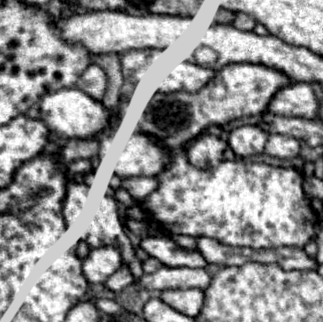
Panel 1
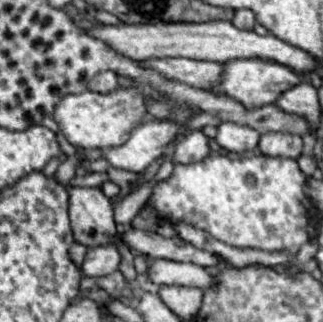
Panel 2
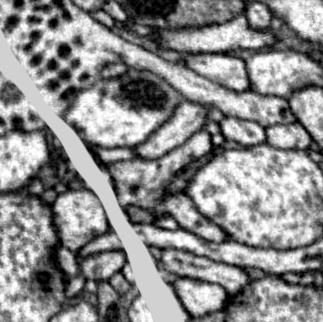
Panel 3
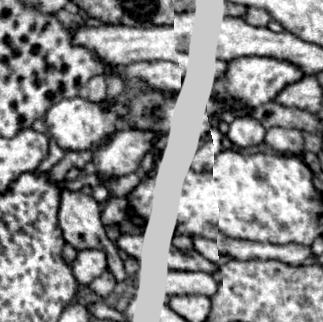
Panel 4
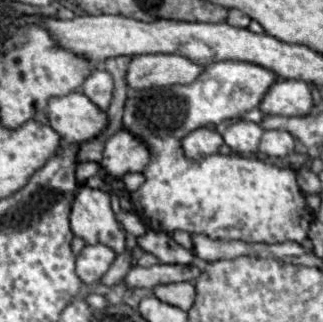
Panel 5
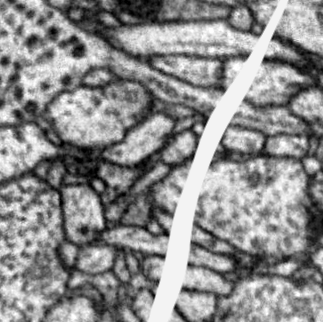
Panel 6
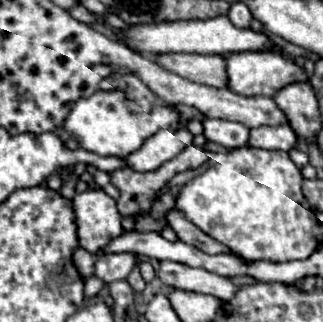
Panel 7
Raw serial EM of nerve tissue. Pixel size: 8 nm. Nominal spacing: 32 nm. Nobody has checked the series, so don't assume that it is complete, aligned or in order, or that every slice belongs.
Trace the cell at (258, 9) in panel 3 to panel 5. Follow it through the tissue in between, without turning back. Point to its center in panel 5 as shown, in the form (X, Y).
(236, 18)

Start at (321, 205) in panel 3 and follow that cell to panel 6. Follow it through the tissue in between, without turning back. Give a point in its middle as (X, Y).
(261, 205)

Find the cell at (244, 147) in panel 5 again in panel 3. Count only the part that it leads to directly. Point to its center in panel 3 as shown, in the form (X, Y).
(247, 134)

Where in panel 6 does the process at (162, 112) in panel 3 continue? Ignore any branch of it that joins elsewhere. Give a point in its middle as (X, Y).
(91, 118)

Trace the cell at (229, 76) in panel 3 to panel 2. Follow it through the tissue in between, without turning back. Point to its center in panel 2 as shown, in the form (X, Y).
(202, 75)

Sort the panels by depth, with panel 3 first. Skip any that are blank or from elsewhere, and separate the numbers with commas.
3, 7, 6, 2, 4, 1, 5

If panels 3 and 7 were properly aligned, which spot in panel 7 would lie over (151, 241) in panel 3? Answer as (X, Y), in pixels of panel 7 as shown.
(150, 251)

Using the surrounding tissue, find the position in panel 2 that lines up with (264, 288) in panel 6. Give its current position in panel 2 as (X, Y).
(258, 286)

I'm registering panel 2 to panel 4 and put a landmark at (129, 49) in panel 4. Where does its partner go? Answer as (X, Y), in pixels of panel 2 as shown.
(137, 45)

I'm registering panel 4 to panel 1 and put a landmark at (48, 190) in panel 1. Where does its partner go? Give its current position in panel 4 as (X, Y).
(45, 199)

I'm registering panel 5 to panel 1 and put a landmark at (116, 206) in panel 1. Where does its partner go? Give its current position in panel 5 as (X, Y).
(111, 203)

